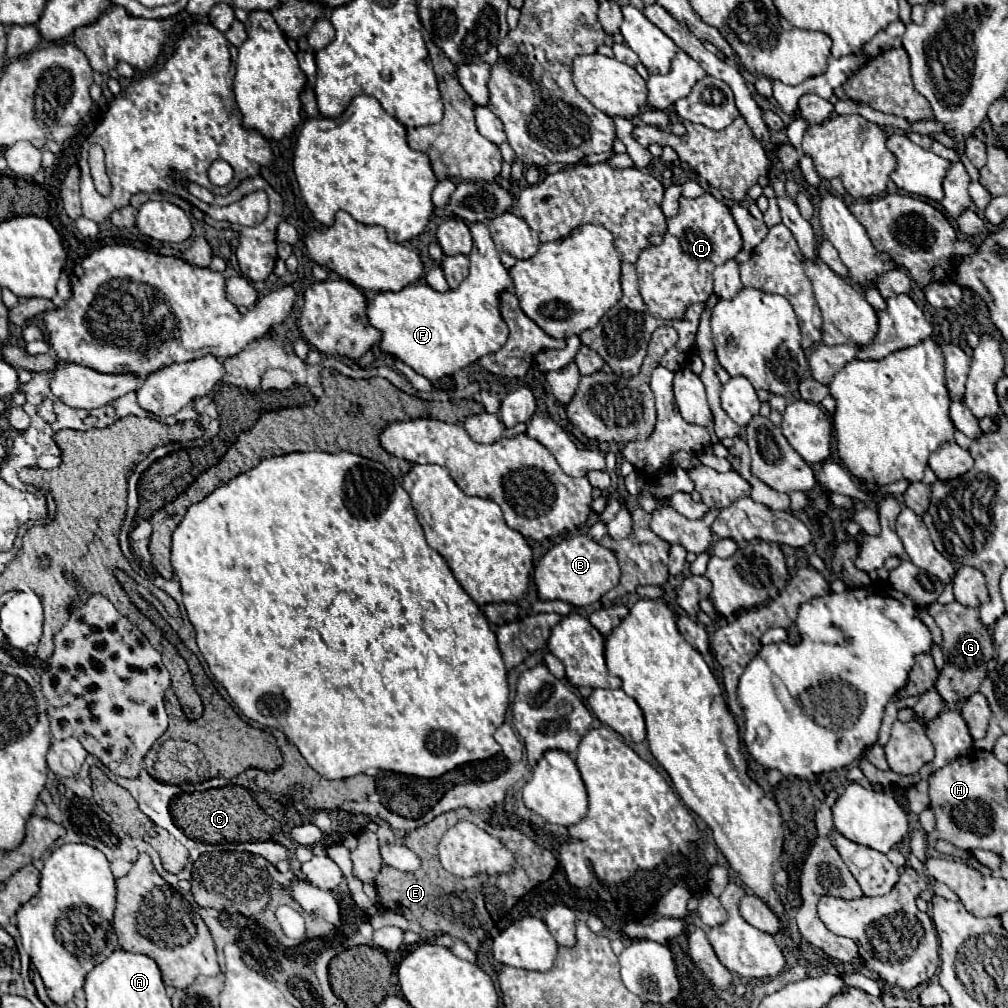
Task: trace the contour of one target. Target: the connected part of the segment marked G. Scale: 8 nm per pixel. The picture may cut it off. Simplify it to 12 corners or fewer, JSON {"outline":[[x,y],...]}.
{"outline":[[932,604],[946,664],[936,690],[960,710],[986,678],[992,636],[978,608]]}

